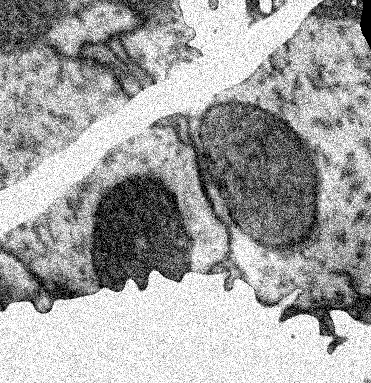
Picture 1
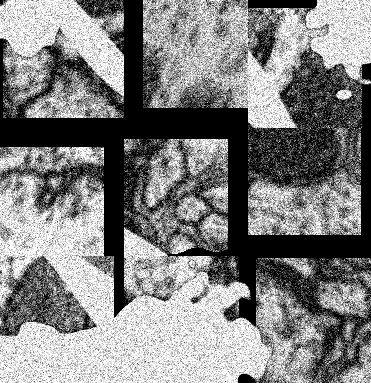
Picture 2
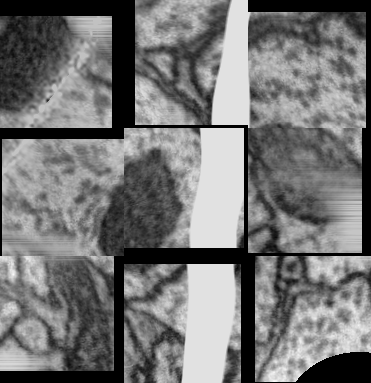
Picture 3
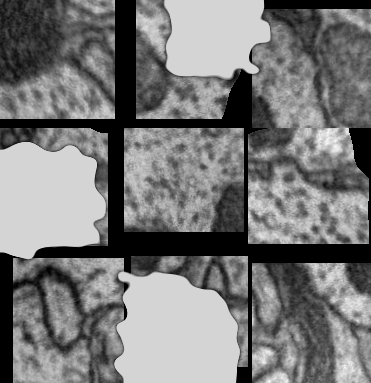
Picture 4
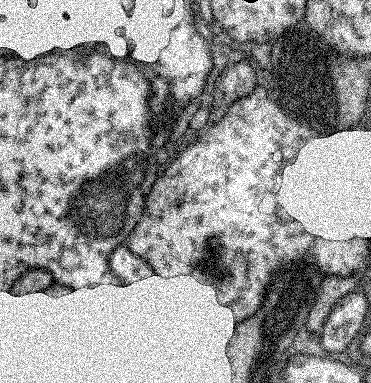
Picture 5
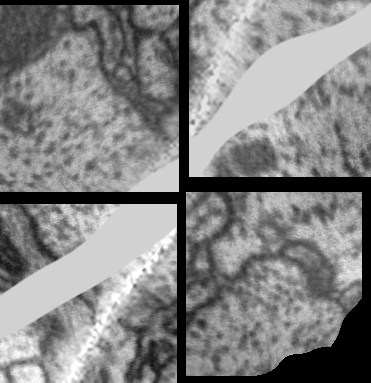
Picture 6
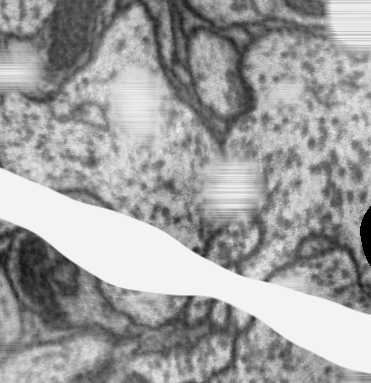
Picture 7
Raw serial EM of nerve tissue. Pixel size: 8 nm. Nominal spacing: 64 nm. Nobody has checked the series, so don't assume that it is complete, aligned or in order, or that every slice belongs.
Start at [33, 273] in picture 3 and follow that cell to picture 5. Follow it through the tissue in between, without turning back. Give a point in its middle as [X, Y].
[333, 288]

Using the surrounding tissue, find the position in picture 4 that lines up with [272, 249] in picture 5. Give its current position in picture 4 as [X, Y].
[186, 205]

